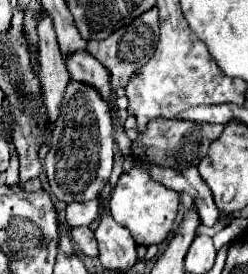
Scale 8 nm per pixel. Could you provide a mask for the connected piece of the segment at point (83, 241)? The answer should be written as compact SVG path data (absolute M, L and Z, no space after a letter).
M90 227L72 229L72 239L76 239L76 249L88 257L98 255L98 241L94 239L94 231Z

